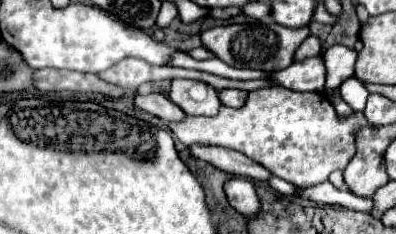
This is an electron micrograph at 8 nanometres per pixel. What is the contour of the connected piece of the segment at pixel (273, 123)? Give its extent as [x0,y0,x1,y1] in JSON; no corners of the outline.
[169,86,377,188]

